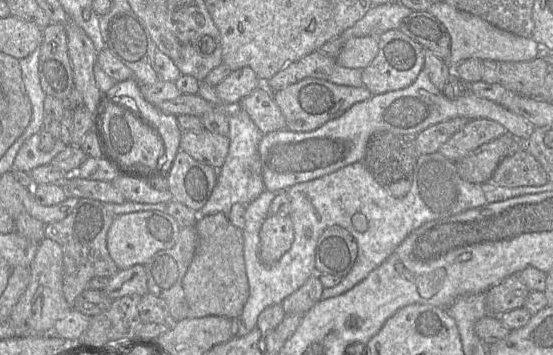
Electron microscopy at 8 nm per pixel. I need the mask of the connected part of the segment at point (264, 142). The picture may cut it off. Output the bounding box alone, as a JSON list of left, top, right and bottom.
[258,67,532,192]

